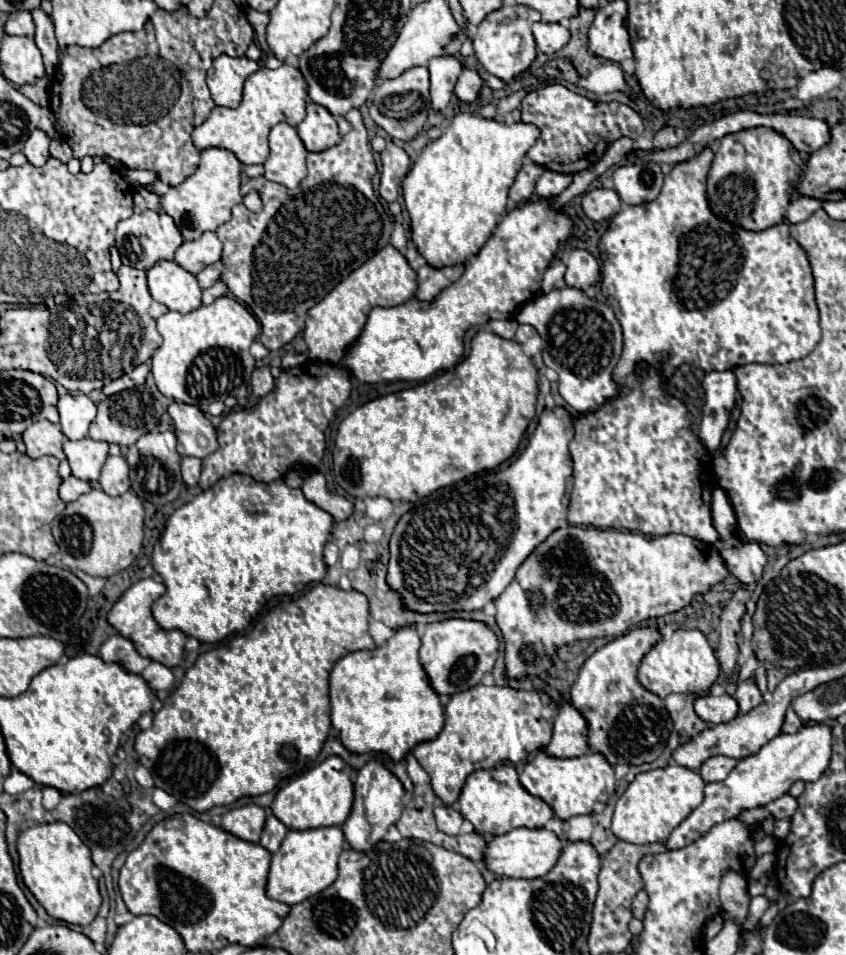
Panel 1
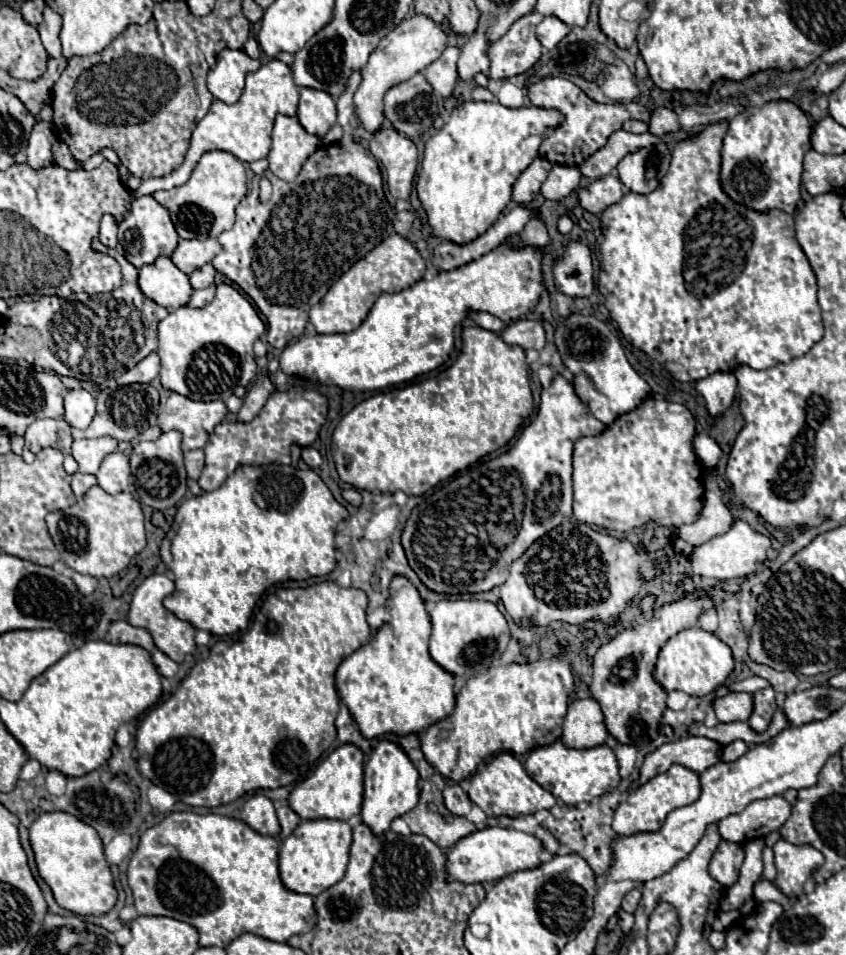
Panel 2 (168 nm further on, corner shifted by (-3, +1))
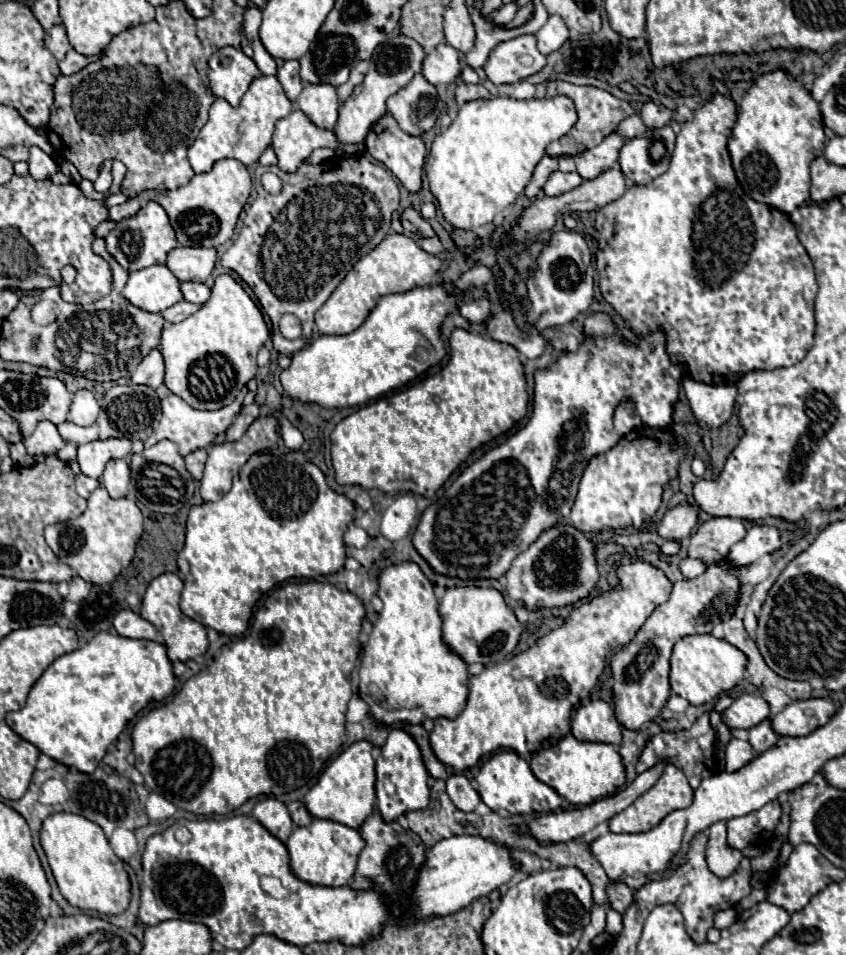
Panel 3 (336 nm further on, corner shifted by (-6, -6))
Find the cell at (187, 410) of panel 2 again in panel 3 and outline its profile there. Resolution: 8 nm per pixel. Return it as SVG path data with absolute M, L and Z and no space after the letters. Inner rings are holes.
M169 394L169 396L161 402L163 418L161 418L161 422L159 422L159 428L145 440L145 446L153 446L153 444L157 444L159 440L171 440L171 442L175 442L175 444L179 446L179 454L181 454L181 456L187 456L187 454L193 452L193 450L199 450L199 448L209 446L219 434L223 434L223 432L229 428L229 424L233 422L233 418L235 418L235 414L239 412L242 403L243 398L239 396L233 401L233 404L209 412L209 410L195 410L195 408L191 408L189 404L185 404L183 398L179 398L179 396L175 396L175 394Z

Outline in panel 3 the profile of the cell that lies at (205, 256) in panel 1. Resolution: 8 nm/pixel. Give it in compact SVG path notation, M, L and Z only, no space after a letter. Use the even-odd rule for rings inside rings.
M179 246L167 254L167 268L181 280L205 282L215 266L217 250L215 248L185 248Z

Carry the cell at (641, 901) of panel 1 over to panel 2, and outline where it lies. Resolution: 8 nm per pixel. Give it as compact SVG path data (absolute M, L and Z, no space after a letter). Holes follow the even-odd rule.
M632 889L632 891L628 891L626 895L624 895L624 899L622 899L622 909L624 911L628 911L628 913L634 913L636 911L636 905L638 905L638 901L640 901L640 891L638 889Z

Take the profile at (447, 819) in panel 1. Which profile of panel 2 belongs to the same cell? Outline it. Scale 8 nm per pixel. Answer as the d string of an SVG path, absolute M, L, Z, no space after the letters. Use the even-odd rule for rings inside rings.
M452 783L444 789L444 803L446 803L446 809L454 815L468 815L472 809L472 801L468 793L464 793L458 783Z

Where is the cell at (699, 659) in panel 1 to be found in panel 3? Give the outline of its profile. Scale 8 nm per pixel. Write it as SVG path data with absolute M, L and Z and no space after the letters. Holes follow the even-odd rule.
M711 634L685 636L675 644L671 654L671 674L669 674L671 692L683 696L695 706L711 702L721 692L731 690L743 680L745 664L747 664L745 654L725 640L713 638Z

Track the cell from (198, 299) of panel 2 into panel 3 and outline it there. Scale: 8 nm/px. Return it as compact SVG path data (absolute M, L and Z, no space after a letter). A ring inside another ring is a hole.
M181 300L181 302L177 302L175 306L167 308L167 310L163 312L163 318L165 318L167 322L181 322L181 320L185 320L187 316L195 314L199 308L201 308L199 304L191 304L191 302L187 302L187 300Z

